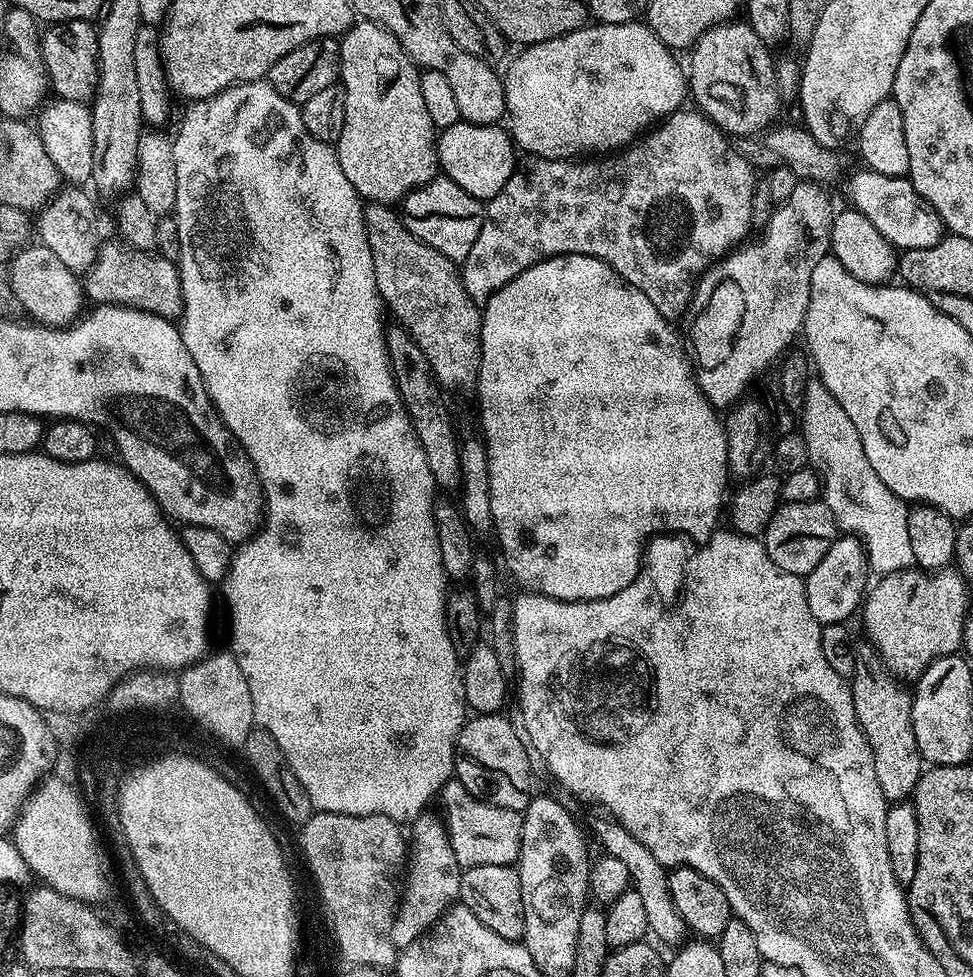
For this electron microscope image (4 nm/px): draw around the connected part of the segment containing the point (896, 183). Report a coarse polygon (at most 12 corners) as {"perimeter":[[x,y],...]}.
{"perimeter":[[907,176],[852,180],[851,207],[893,248],[944,239],[944,220]]}

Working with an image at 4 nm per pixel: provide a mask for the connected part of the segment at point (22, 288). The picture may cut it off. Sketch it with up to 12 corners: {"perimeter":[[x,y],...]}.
{"perimeter":[[36,242],[10,261],[11,286],[43,327],[81,317],[81,277]]}

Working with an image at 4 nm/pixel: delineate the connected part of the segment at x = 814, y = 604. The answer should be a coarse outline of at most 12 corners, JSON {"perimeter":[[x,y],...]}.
{"perimeter":[[840,534],[804,580],[822,626],[857,615],[869,587],[864,542]]}

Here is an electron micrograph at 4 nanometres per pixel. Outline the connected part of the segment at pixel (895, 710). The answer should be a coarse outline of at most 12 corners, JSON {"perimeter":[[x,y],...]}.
{"perimeter":[[878,658],[850,678],[854,714],[889,802],[926,764],[912,697]]}

